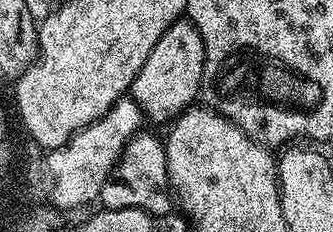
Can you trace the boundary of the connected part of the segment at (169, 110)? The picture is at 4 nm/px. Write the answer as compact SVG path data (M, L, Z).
M177 19L152 45L152 53L148 53L148 61L136 73L134 84L130 86L128 95L138 103L143 116L147 120L165 124L182 114L199 98L204 73L204 41L200 33L190 24L189 19Z

